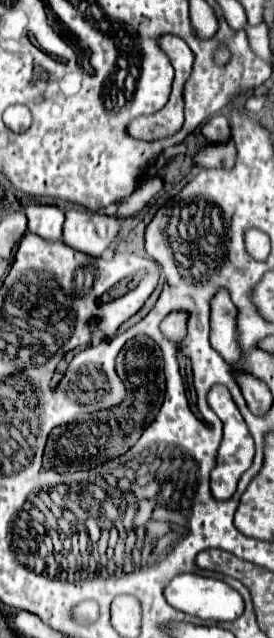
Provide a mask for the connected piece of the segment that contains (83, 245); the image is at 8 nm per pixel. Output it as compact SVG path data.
M65 208L63 242L91 256L101 256L115 238L119 222L105 214L79 214L77 208Z

